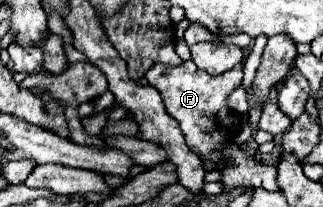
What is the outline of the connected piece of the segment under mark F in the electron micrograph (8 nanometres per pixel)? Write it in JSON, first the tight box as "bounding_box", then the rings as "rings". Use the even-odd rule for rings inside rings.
{"bounding_box":[145,60,243,170],"rings":[[[193,60],[183,62],[181,66],[175,66],[175,68],[155,64],[145,74],[145,78],[149,80],[149,84],[159,88],[169,116],[173,116],[177,122],[183,122],[183,136],[193,138],[195,148],[203,154],[205,168],[207,170],[215,168],[215,164],[209,162],[209,152],[215,150],[223,140],[233,142],[235,132],[239,132],[239,128],[241,128],[241,116],[227,108],[227,96],[241,84],[243,64],[239,64],[237,68],[225,72],[221,76],[211,76],[205,70],[199,70],[193,64]]]}

